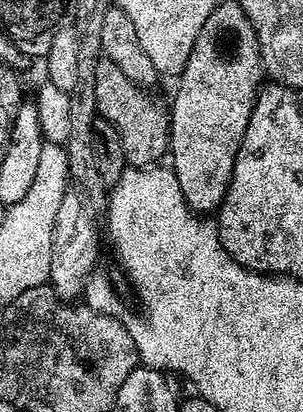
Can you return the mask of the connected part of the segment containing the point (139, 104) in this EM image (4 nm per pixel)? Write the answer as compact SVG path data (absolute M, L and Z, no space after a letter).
M104 56L95 64L95 104L97 114L113 125L123 143L125 161L130 167L151 166L160 163L169 154L169 127L153 126L157 122L157 106L148 98L146 91L136 86L116 64Z

